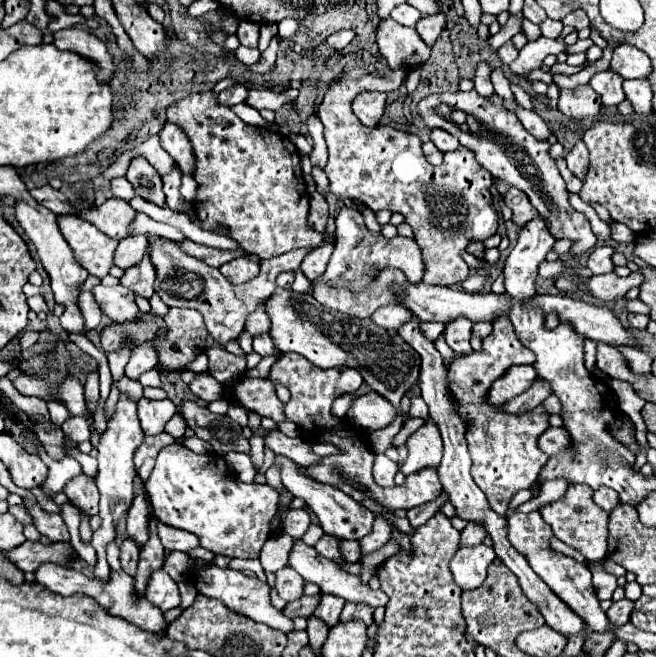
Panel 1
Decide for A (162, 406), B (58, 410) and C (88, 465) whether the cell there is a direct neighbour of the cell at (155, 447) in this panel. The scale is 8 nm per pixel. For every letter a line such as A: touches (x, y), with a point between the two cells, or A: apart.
A: touches (154, 434)
B: apart
C: apart

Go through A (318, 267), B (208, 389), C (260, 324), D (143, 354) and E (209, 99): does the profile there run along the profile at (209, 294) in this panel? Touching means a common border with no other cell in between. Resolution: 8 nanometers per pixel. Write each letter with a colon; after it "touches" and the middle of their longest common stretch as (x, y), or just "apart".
A: touches (303, 259)
B: apart
C: touches (252, 310)
D: apart
E: touches (284, 253)

